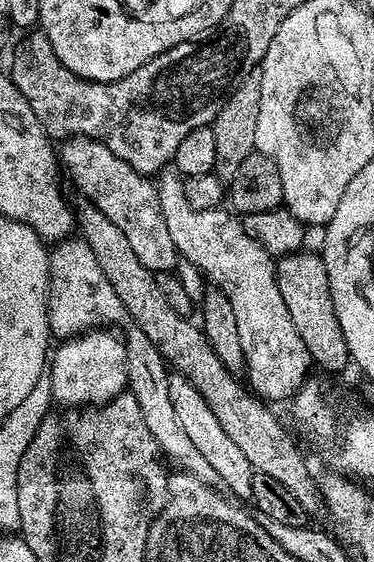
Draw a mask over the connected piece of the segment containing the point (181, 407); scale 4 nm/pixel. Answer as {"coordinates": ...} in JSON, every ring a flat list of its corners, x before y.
{"coordinates":[[174,374,168,382,168,398,172,398,172,410,176,410,176,419,184,429,184,434,188,434,188,439,196,445,196,450,200,450,200,455,208,461,208,466,212,466,212,470,220,474,223,485,227,489,230,487,229,491,235,497,249,498,252,494,254,467,250,465,240,446,232,442,224,426,220,426,220,418,212,412,212,406,208,406,204,394,200,394,200,390,196,390,196,386,192,386,192,382,188,382,186,377]]}

